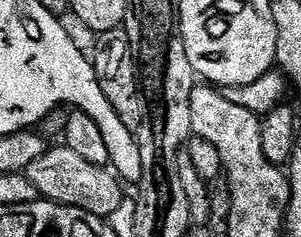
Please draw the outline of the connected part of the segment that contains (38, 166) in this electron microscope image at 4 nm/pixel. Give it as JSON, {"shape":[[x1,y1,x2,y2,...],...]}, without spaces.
{"shape":[[65,145,49,148,45,156,30,164,26,178,36,187,41,198,103,219,110,217,124,198,123,182,109,168,85,162]]}

